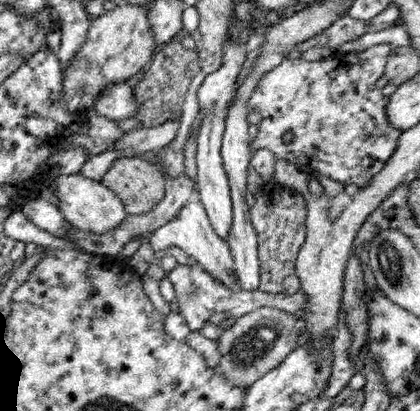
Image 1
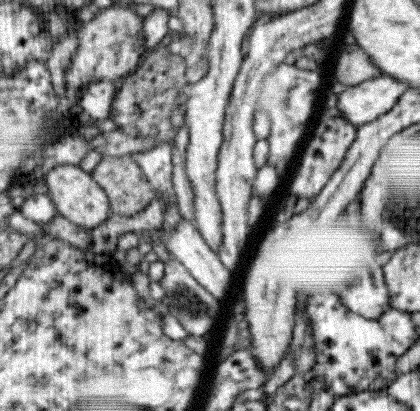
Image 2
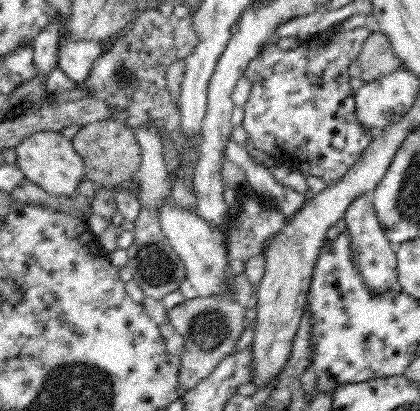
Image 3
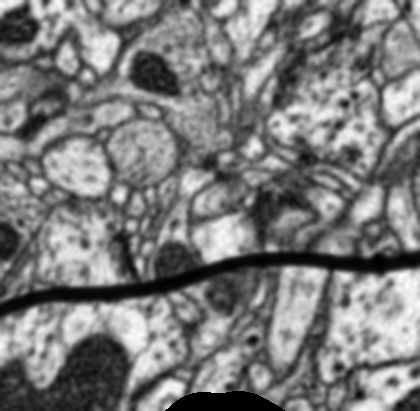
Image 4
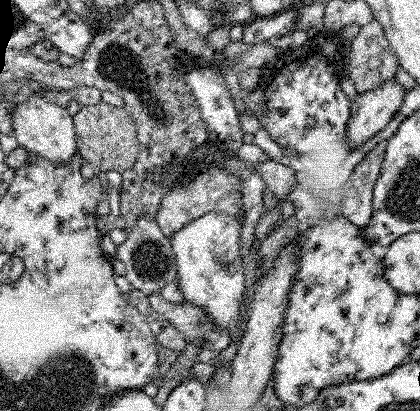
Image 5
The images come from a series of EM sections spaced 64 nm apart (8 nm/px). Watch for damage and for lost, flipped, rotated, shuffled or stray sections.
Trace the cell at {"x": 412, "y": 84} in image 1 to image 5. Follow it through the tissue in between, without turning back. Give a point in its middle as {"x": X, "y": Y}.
{"x": 369, "y": 114}

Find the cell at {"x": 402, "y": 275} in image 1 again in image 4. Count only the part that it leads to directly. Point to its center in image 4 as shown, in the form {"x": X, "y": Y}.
{"x": 403, "y": 218}

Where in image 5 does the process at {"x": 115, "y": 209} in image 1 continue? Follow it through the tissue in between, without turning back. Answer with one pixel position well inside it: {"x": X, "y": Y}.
{"x": 43, "y": 128}

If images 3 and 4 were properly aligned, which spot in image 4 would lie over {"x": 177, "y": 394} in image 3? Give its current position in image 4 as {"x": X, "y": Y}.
{"x": 193, "y": 358}

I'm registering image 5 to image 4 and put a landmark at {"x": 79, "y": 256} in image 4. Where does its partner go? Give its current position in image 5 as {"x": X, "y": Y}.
{"x": 43, "y": 226}

